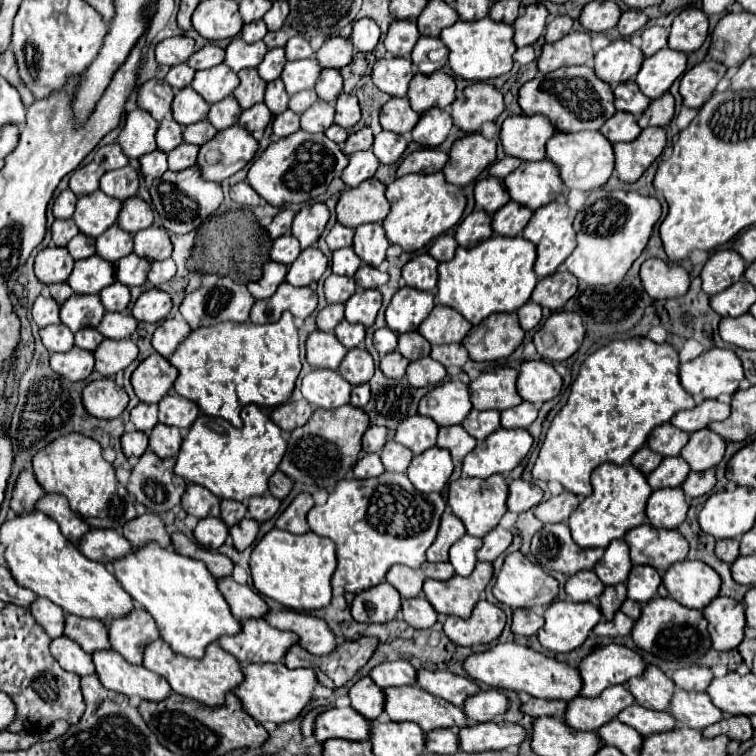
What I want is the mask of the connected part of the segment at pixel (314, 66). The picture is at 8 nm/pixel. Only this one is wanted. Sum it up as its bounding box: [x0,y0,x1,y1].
[281,58,321,96]

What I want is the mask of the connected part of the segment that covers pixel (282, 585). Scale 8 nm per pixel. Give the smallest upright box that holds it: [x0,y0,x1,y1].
[251,528,335,612]

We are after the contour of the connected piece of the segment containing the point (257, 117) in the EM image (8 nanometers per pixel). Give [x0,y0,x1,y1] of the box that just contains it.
[239,102,271,132]

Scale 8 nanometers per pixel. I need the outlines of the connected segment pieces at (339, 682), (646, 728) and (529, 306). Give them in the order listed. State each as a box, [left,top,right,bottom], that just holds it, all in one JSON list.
[[285,638,375,688],[617,704,675,736],[517,302,543,330]]

